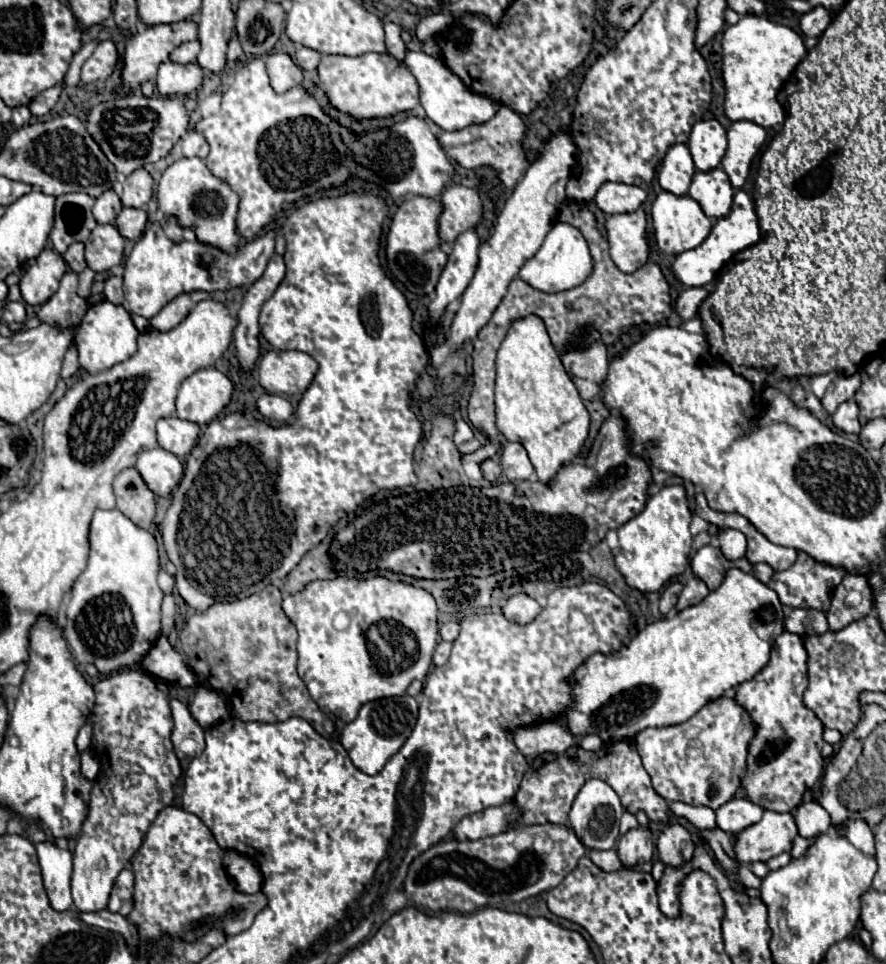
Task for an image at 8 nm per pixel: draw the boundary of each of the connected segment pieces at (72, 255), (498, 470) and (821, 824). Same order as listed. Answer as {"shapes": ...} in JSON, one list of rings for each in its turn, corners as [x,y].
{"shapes":[[[[80,242],[72,244],[72,246],[64,252],[64,260],[68,262],[68,266],[70,266],[72,272],[80,274],[80,272],[86,268],[86,260],[84,260],[84,244],[80,244]]],[[[484,460],[480,464],[480,468],[484,478],[490,480],[490,482],[496,482],[500,478],[500,474],[502,474],[502,466],[500,466],[498,460]]],[[[804,802],[794,810],[798,834],[802,838],[816,838],[832,826],[830,814],[818,802]]]]}

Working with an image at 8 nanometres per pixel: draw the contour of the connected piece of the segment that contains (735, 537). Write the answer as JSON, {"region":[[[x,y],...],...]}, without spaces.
{"region":[[[722,530],[716,536],[716,544],[726,556],[726,560],[738,560],[746,552],[746,536],[738,530]]]}

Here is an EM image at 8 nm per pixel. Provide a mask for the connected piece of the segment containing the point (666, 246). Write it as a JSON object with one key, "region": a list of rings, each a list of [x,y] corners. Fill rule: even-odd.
{"region":[[[660,192],[658,198],[652,204],[652,220],[654,220],[654,236],[658,242],[660,252],[678,256],[678,252],[686,252],[690,248],[696,248],[706,240],[712,228],[712,220],[702,212],[700,204],[694,202],[690,196],[674,196],[670,192]]]}

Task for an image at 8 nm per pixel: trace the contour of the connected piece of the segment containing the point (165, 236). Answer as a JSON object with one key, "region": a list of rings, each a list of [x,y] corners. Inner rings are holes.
{"region":[[[164,218],[150,224],[142,238],[132,248],[132,254],[124,264],[124,296],[130,312],[144,318],[156,316],[170,300],[186,292],[224,292],[234,286],[250,286],[274,256],[276,230],[268,230],[264,236],[238,248],[234,256],[198,242],[190,228],[180,228],[176,218]]]}

